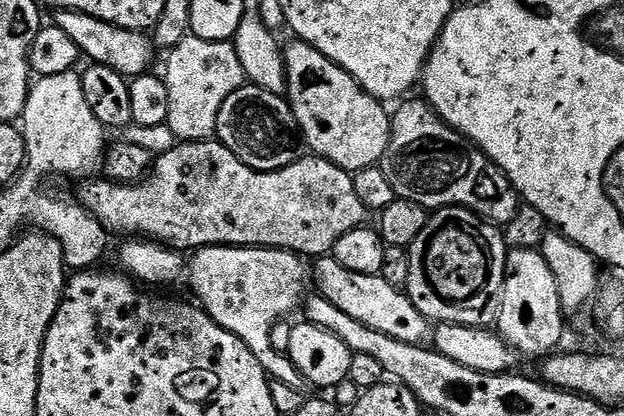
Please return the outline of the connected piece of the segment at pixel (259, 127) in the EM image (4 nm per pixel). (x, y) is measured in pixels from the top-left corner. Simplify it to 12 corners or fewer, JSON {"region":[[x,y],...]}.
{"region":[[250,83],[221,103],[215,137],[262,173],[305,149],[290,104]]}

